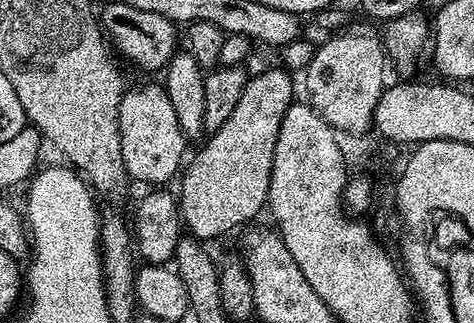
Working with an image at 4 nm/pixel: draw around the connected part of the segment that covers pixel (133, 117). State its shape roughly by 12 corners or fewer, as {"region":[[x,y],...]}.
{"region":[[161,85],[127,89],[118,127],[133,181],[166,184],[188,143]]}

